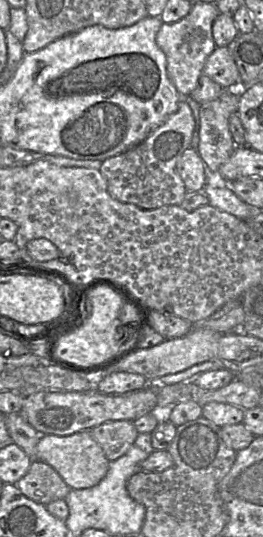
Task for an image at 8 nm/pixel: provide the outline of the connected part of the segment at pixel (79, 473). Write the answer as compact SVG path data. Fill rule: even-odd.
M90 430L68 436L40 435L36 447L36 459L49 464L70 489L87 489L96 486L106 476L110 463Z

